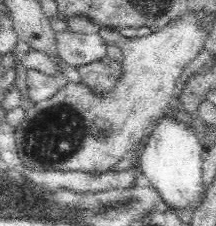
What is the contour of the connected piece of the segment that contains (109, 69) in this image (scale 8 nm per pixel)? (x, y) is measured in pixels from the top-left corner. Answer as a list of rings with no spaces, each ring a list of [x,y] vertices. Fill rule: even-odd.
[[[107,54],[96,62],[77,66],[74,78],[96,95],[103,95],[116,86],[118,79],[121,79],[122,71],[121,63],[114,61],[113,57]]]

